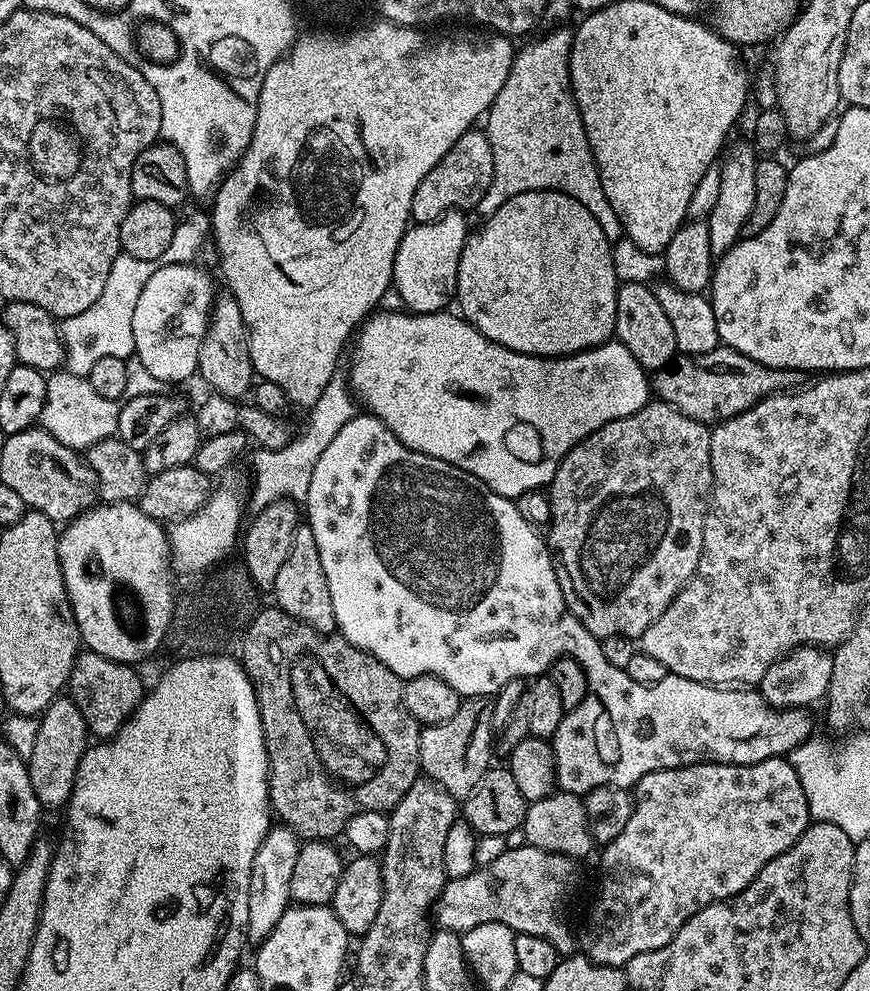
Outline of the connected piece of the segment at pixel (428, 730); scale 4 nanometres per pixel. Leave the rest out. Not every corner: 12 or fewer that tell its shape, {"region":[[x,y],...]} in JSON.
{"region":[[492,703],[421,727],[421,773],[468,796],[493,763]]}

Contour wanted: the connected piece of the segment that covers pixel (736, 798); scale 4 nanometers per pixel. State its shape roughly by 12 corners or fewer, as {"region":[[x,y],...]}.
{"region":[[796,767],[634,785],[581,951],[622,968],[809,823]]}

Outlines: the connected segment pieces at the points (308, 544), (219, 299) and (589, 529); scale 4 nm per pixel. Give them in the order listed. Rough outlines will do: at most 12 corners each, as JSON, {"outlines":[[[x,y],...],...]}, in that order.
{"outlines":[[[294,530],[270,592],[321,634],[337,631],[314,530]],[[215,297],[199,379],[239,401],[254,384],[246,322]],[[659,398],[564,456],[569,612],[638,638],[696,574],[709,425]]]}

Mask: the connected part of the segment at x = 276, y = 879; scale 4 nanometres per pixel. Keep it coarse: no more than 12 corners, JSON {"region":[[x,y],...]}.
{"region":[[269,827],[250,870],[247,939],[265,940],[290,907],[301,841]]}

